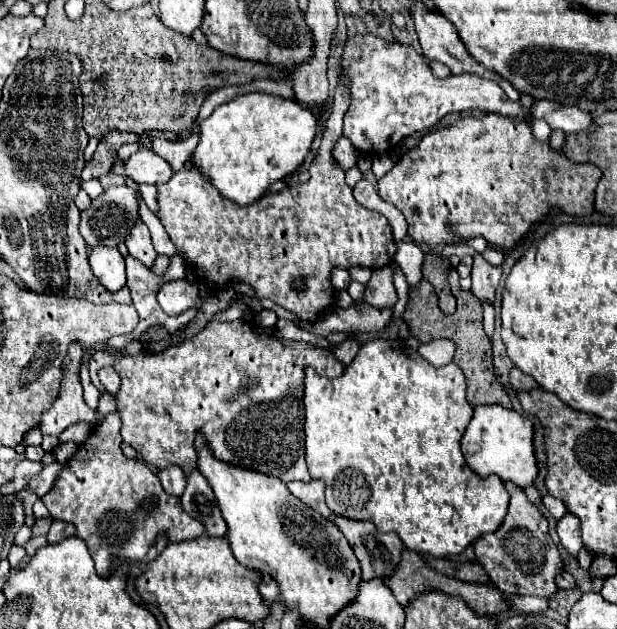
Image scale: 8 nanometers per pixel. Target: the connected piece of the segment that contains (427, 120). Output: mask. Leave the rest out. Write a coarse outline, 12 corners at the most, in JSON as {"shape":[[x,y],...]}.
{"shape":[[345,40],[343,136],[387,152],[449,112],[519,120],[493,80],[433,76],[413,46]]}

